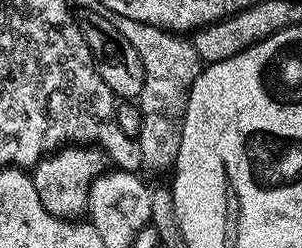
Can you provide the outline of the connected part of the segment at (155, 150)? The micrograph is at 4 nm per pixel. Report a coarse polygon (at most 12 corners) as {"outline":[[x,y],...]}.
{"outline":[[111,16],[145,66],[137,101],[143,168],[181,150],[189,90],[201,71],[190,39]]}

